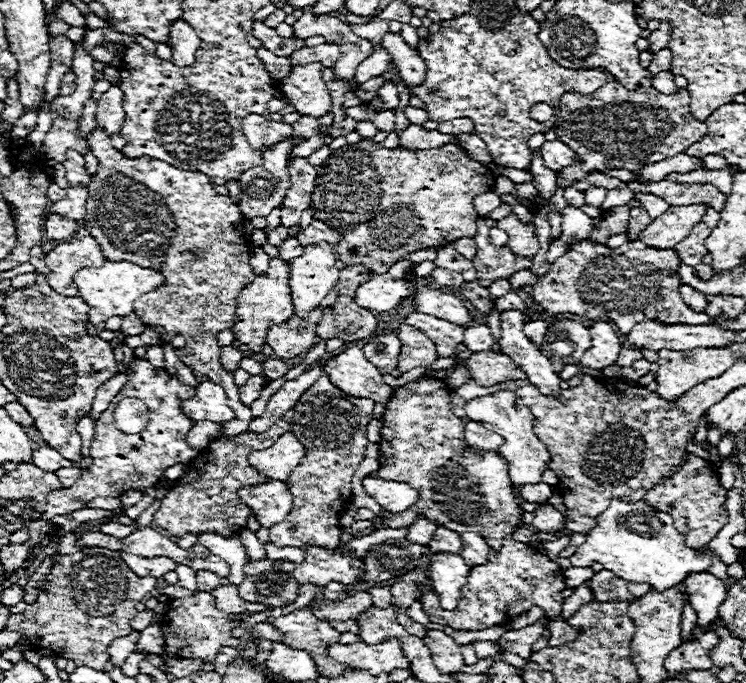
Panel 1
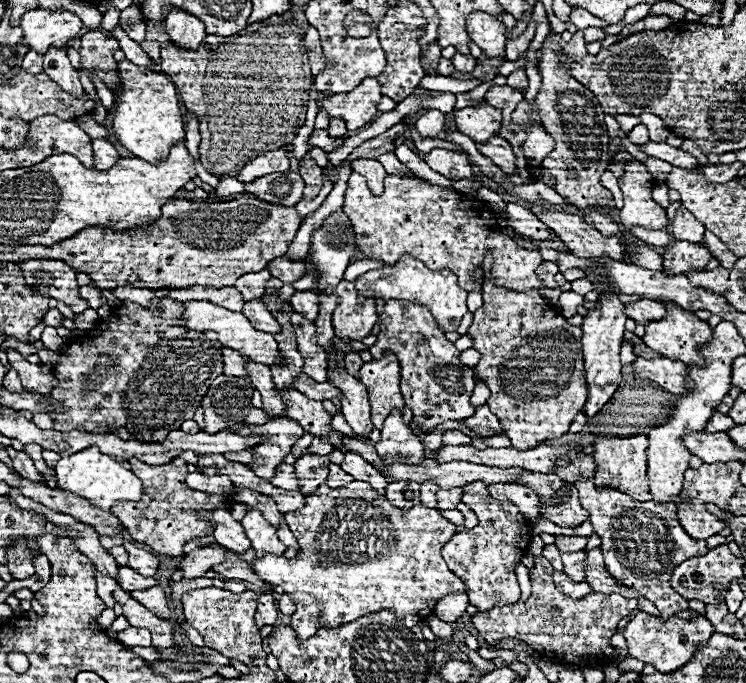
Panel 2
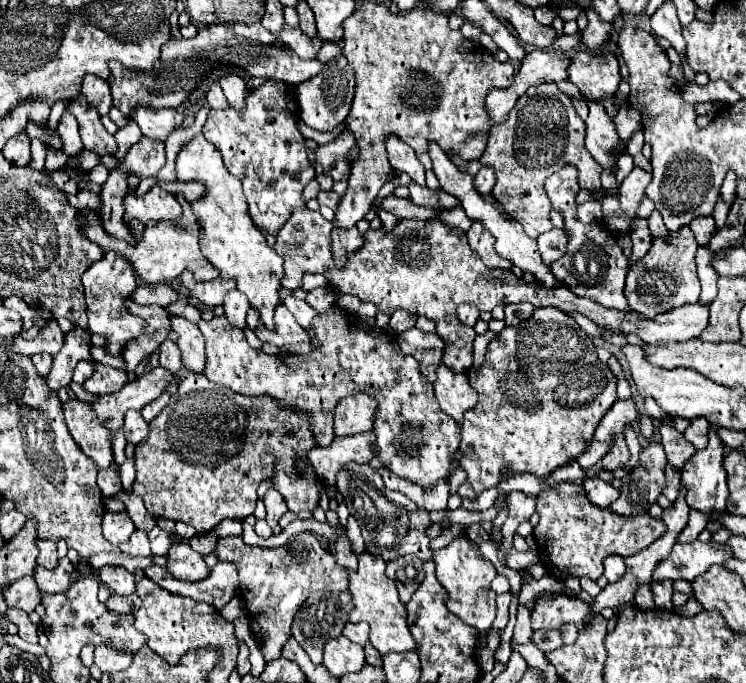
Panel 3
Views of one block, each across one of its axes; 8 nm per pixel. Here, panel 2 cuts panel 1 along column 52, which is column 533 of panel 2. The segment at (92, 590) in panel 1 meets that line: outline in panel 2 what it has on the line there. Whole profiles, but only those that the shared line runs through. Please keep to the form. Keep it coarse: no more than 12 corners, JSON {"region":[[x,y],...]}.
{"region":[[536,556],[530,598],[474,614],[488,644],[584,666],[610,656],[638,600],[558,592]]}

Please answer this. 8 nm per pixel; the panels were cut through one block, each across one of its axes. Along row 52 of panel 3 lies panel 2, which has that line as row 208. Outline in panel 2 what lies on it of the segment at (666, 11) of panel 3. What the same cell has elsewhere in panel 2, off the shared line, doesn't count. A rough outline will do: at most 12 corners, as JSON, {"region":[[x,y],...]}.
{"region":[[678,208],[668,228],[676,240],[700,244],[704,224]]}

